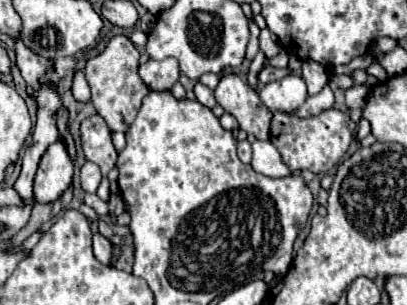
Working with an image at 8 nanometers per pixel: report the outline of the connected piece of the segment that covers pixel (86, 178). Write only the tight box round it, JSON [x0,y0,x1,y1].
[81,161,101,193]

